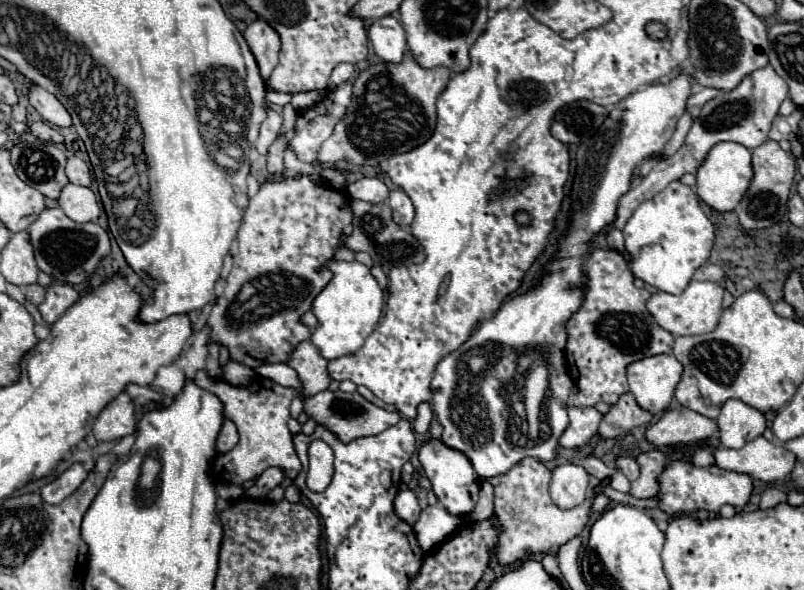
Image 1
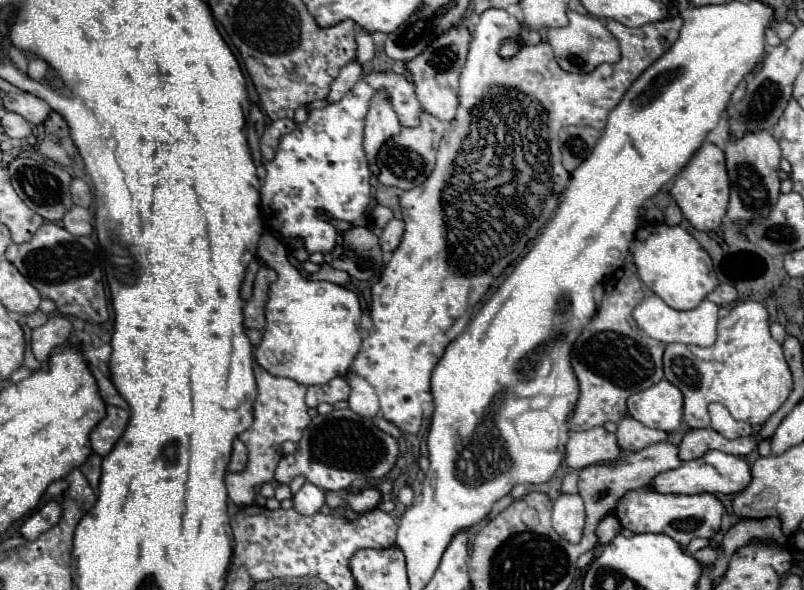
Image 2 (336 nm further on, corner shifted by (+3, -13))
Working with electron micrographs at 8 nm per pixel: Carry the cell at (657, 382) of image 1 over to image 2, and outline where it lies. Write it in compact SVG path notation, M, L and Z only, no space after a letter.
M668 380L628 398L628 412L648 428L672 432L682 420L682 392Z

